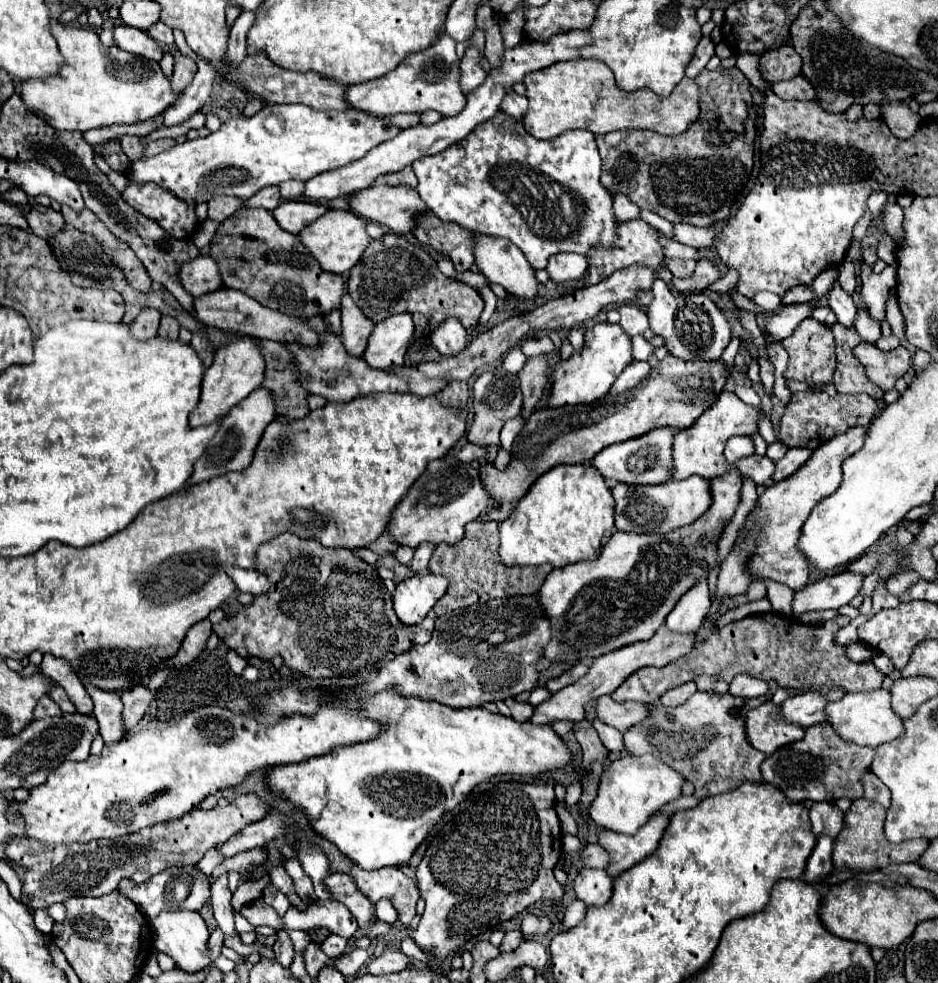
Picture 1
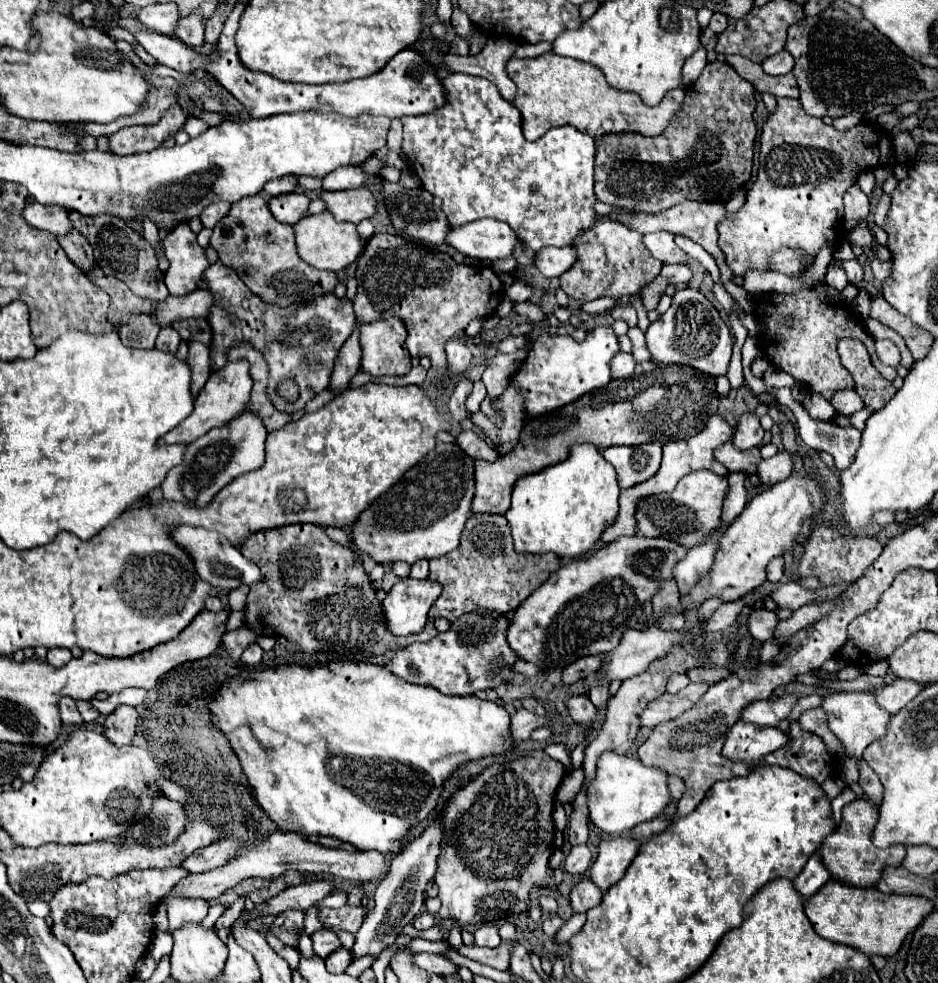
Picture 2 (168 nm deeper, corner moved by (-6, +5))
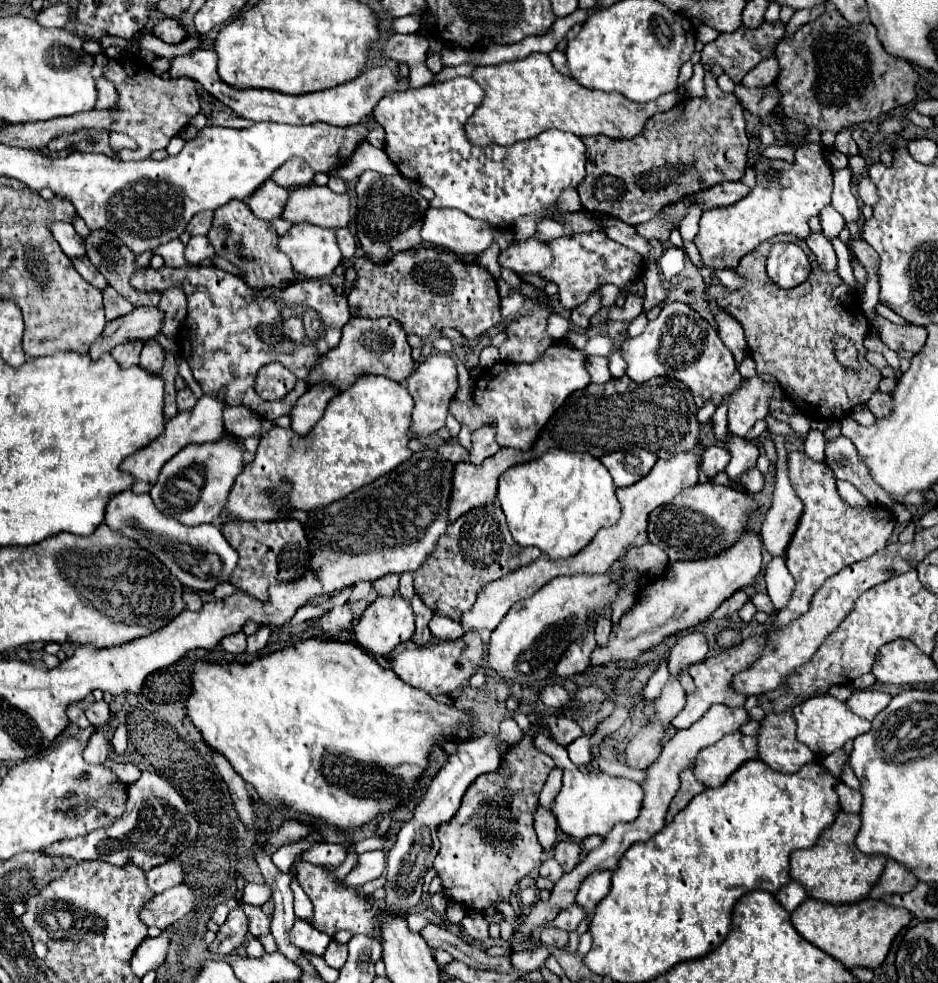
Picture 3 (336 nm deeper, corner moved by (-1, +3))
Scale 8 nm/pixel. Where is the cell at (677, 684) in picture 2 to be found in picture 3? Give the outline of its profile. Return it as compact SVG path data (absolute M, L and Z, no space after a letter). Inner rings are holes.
M663 662L663 664L657 668L657 672L651 676L651 680L647 682L647 686L645 686L645 690L643 690L645 698L657 700L657 698L661 696L663 688L665 688L665 684L667 684L667 678L671 678L671 672L669 672L667 664Z

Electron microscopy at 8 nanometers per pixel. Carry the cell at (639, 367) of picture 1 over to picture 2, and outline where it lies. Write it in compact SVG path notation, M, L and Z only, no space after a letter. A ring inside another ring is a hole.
M616 354L616 358L612 358L612 378L628 378L634 372L634 358L630 354Z

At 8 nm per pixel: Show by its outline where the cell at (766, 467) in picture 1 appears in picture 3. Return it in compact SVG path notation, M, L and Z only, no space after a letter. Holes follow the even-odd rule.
M709 446L701 458L701 472L705 472L709 478L715 478L719 472L727 468L731 460L731 454L725 446Z

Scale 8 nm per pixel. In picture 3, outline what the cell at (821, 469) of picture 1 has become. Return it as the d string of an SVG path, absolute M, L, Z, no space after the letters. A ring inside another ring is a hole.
M751 528L741 530L731 548L717 556L689 562L671 562L661 578L653 578L637 598L637 604L621 616L619 628L611 632L605 648L595 648L591 664L603 666L619 660L635 660L663 638L705 622L733 592L753 584L763 564L763 540Z

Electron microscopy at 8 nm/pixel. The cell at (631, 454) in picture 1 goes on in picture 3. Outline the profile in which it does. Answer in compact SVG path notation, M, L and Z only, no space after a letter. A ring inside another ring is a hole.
M643 448L613 452L613 454L607 454L601 458L603 466L613 476L613 482L617 488L639 482L643 476L647 476L651 472L655 460L657 460L657 456Z

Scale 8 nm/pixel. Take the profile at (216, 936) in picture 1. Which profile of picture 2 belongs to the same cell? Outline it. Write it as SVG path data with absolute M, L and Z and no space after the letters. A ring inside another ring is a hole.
M238 898L238 900L236 900L230 908L226 908L224 914L216 920L216 928L230 928L230 926L236 922L236 918L240 916L242 908L244 908L244 898Z

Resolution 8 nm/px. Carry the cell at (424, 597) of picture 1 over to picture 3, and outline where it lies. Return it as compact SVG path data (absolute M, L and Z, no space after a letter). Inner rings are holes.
M395 594L391 598L377 598L361 616L361 620L355 626L355 638L361 648L375 656L385 656L389 654L397 644L409 640L415 632L415 616L411 602L405 600L403 596Z

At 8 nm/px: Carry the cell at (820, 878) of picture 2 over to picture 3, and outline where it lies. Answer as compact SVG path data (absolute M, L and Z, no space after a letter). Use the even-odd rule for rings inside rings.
M791 880L787 886L783 886L775 896L777 896L777 900L783 904L783 908L787 912L793 912L803 900L809 898L807 896L807 890L803 888L803 884L799 884L795 880Z

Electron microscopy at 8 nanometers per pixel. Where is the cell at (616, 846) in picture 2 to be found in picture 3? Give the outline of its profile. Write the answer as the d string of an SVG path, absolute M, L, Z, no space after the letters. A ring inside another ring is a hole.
M611 870L593 872L591 876L587 876L587 880L583 880L575 902L581 904L589 914L593 914L595 904L609 894L609 888L611 888Z

